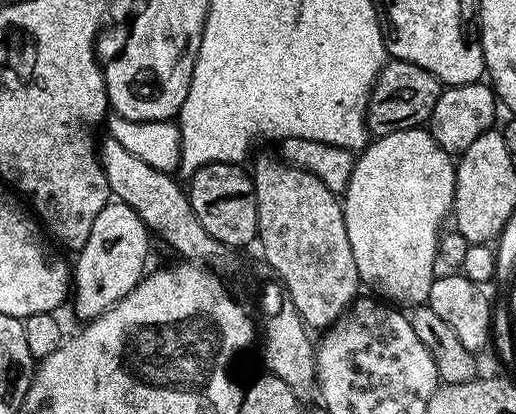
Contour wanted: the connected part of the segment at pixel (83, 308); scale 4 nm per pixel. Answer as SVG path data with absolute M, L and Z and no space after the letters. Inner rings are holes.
M109 201L94 217L94 225L90 225L90 237L86 237L86 245L74 259L74 270L70 275L70 283L74 290L70 295L70 303L76 306L76 315L80 321L97 319L106 313L122 297L126 297L140 284L146 274L144 262L148 259L148 226L130 209L130 205L119 201Z

